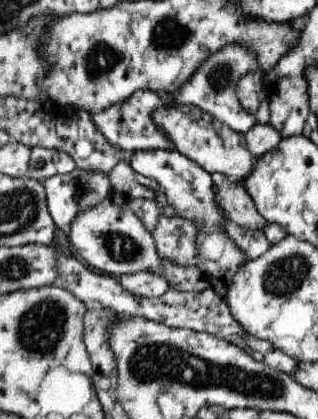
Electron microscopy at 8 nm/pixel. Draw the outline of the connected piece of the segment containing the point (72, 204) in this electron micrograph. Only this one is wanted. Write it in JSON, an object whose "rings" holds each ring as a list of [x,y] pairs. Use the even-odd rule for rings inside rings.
{"rings":[[[74,169],[68,174],[48,177],[48,179],[43,179],[41,184],[44,186],[44,194],[46,194],[46,207],[49,209],[55,225],[64,230],[68,228],[70,221],[76,217],[78,211],[100,203],[104,197],[108,197],[108,193],[111,191],[108,176],[80,169]]]}

